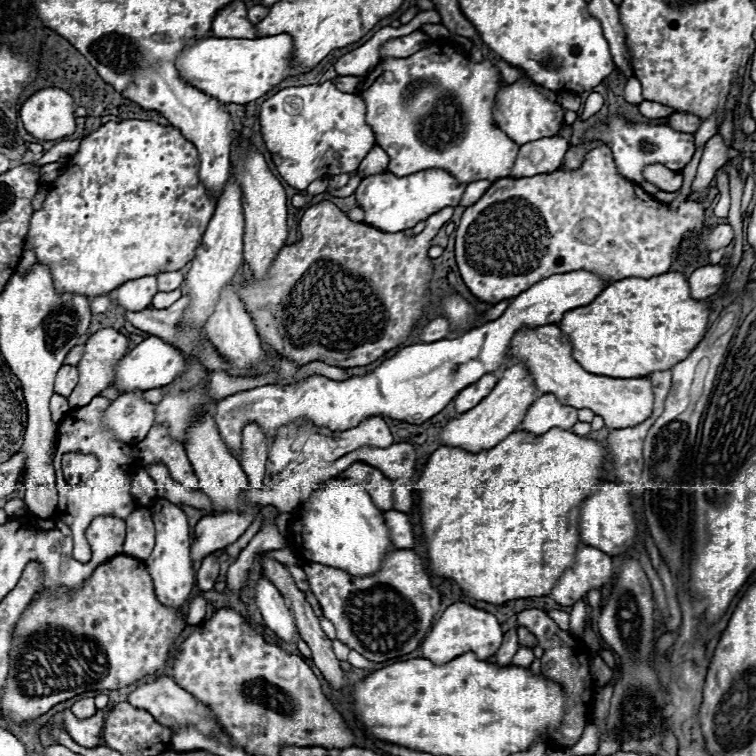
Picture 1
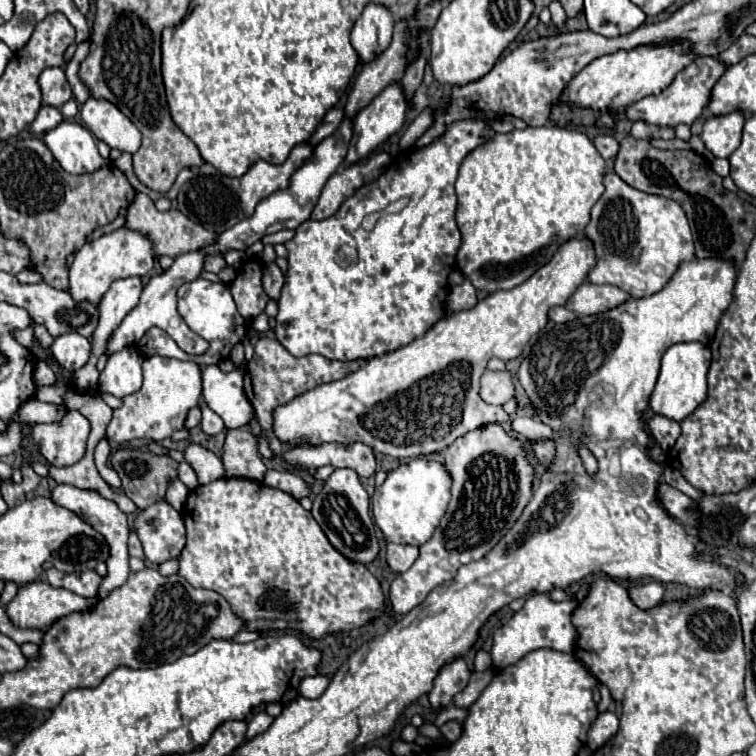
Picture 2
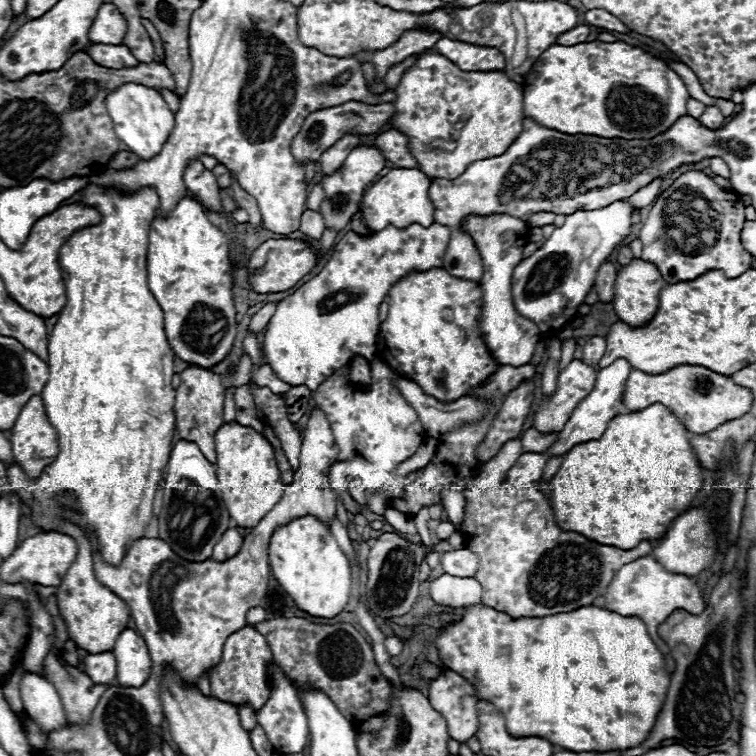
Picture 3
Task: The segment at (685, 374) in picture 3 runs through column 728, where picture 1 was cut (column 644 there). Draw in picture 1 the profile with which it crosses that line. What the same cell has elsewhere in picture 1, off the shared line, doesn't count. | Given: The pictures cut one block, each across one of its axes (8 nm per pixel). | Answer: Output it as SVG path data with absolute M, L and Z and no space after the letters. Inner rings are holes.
M544 324L538 328L520 328L508 352L506 366L524 364L530 370L536 390L550 392L562 400L562 404L570 404L572 408L590 408L596 416L602 416L608 428L632 428L644 422L652 414L652 382L648 378L610 378L596 376L586 372L574 358L572 346L564 340L562 332L556 324Z

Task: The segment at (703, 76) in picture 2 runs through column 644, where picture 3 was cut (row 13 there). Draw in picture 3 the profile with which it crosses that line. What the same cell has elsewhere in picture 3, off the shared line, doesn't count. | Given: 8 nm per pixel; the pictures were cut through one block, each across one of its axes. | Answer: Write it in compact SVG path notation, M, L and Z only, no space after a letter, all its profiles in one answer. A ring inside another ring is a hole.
M104 2L98 8L98 16L90 26L90 40L96 44L122 44L126 34L126 18L116 10L112 2Z

